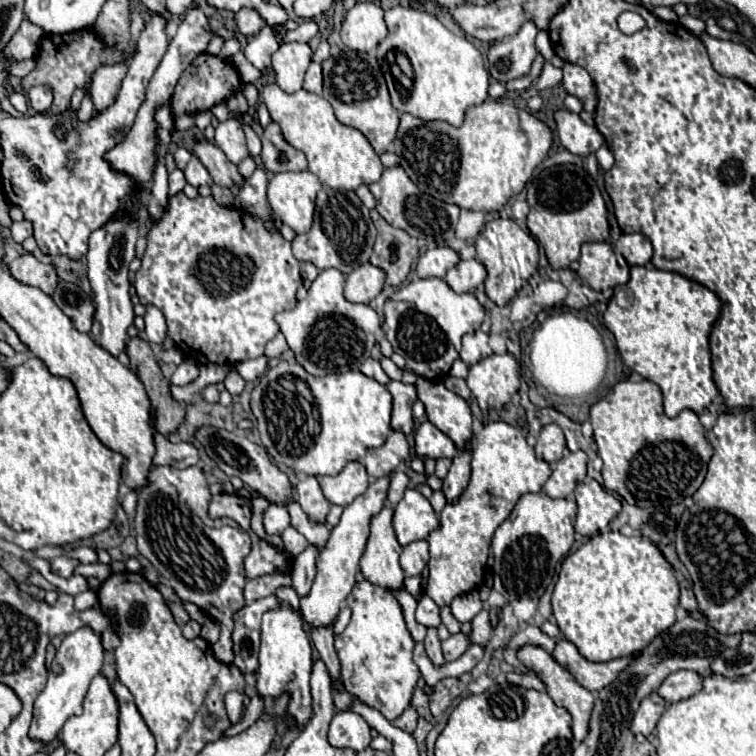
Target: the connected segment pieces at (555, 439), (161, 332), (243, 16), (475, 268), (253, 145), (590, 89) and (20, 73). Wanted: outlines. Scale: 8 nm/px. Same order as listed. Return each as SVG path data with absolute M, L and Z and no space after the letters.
M555 423L545 425L545 427L541 429L539 443L543 445L543 459L545 459L549 465L557 463L557 461L563 457L565 435L563 435L563 431L561 431L559 425L555 425Z
M147 305L143 319L145 319L145 335L149 343L163 343L163 339L167 337L167 325L163 313L155 305Z
M241 9L235 15L235 21L239 33L243 33L245 37L253 37L261 31L261 27L265 27L265 19L255 9Z
M459 261L449 273L445 275L445 281L455 293L473 293L477 285L481 285L487 277L485 267L479 261Z
M243 123L243 131L245 131L245 137L247 137L247 147L249 147L251 157L259 155L261 153L261 139L257 137L257 133L247 123Z
M565 63L563 65L563 87L567 93L579 97L585 105L585 111L595 111L597 105L597 95L595 95L595 85L589 73L575 63Z
M27 59L27 61L9 61L5 71L9 77L25 77L31 69L35 67L35 59Z

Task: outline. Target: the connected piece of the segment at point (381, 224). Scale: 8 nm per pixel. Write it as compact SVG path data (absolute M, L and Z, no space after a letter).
M375 209L371 211L371 219L377 227L377 241L371 263L387 273L389 285L401 285L409 275L411 263L419 255L417 239L409 237L409 233L403 229L391 227Z

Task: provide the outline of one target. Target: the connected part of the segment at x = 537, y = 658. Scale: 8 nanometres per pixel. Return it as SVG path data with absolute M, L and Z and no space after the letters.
M527 645L527 647L523 647L523 649L517 651L517 657L523 661L525 667L529 667L529 669L533 669L533 671L539 673L539 677L545 681L547 693L551 695L551 699L555 701L555 705L561 705L561 707L565 707L565 709L569 711L569 715L571 715L571 719L573 719L571 729L573 729L575 741L581 743L581 741L587 737L587 733L589 733L589 717L591 717L593 701L595 701L595 697L591 695L591 691L587 691L585 687L581 687L581 685L575 681L575 677L573 677L567 669L563 669L561 665L557 665L557 661L553 661L551 653L543 651L541 647Z

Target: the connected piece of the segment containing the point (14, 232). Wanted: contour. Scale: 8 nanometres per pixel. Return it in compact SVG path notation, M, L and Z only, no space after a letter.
M19 221L19 223L13 223L11 225L11 237L17 241L17 243L23 243L27 237L33 235L33 225L31 221Z

